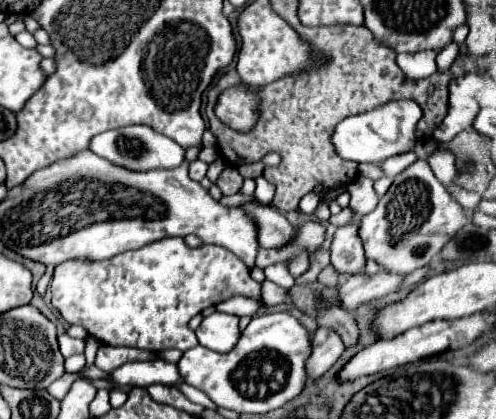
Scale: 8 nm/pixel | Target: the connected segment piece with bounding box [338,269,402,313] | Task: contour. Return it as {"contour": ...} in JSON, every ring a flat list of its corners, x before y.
{"contour":[[380,269,378,275,374,277,368,277,366,273,352,275,348,279,342,277,338,285,338,305,348,313,352,313,360,305,396,291,400,281,402,281,402,275,394,275,384,269]]}

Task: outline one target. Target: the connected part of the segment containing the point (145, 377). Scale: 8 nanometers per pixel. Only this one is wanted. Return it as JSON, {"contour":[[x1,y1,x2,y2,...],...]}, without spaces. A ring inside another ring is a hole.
{"contour":[[162,359,124,363,122,367,112,371,112,379,118,385,132,383,138,387,148,387,152,383,162,383,162,385,182,383,178,367,174,363,166,363]]}

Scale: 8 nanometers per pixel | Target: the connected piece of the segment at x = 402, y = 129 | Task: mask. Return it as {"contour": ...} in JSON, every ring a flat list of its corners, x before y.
{"contour":[[412,99,388,101,378,109,370,109,366,113,346,117,340,125,336,125,332,143,342,159,350,159,358,163,382,163,388,157,414,149,418,141,416,123,420,121,420,117,422,117,422,109,416,101]]}

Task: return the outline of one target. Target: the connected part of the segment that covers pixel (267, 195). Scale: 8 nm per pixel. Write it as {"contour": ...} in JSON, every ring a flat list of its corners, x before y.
{"contour":[[258,177,256,179,256,193,254,193,258,199,262,199,262,203,270,203,274,197,274,185,268,183,264,177]]}

